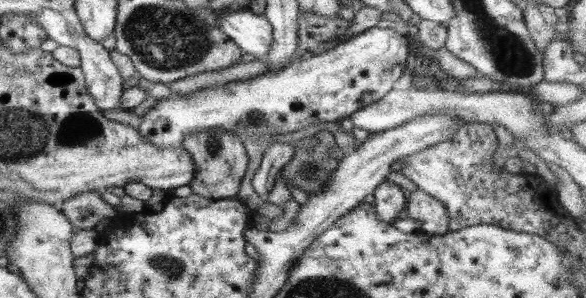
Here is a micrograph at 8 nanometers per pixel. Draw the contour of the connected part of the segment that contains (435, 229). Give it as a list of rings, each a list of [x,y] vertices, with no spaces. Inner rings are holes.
[[[419,188],[408,192],[407,197],[406,212],[410,217],[421,222],[420,231],[432,235],[442,235],[449,231],[449,213],[439,199]]]

